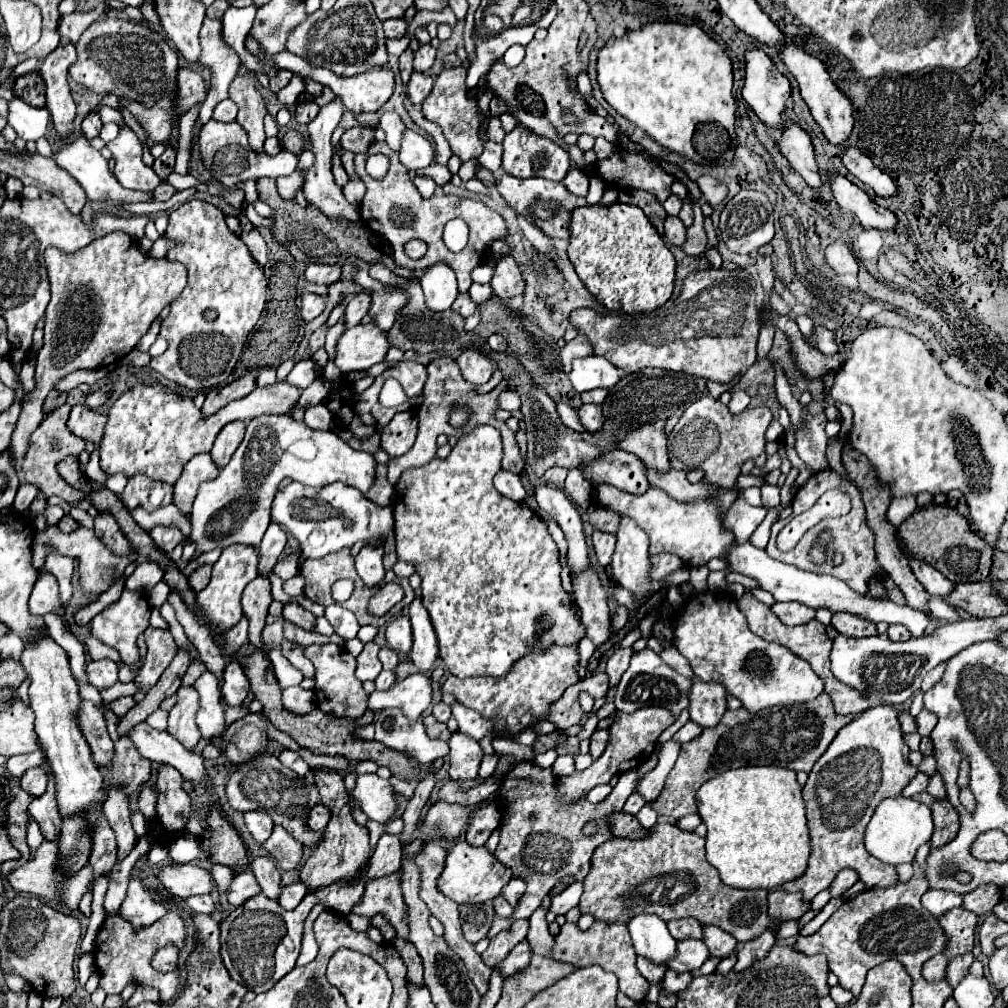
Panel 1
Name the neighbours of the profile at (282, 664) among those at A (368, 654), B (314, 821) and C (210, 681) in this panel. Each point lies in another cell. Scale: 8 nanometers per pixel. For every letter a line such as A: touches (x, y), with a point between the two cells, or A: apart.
A: apart
B: apart
C: apart

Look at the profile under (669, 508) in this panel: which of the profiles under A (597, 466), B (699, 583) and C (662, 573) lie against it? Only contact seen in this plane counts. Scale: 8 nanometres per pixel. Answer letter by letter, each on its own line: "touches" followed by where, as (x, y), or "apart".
A: touches (626, 491)
B: touches (697, 566)
C: touches (669, 553)

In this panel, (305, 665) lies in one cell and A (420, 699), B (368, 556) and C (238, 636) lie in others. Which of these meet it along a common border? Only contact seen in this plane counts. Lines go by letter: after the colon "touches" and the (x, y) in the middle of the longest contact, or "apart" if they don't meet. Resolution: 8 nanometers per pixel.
A: apart
B: apart
C: apart

